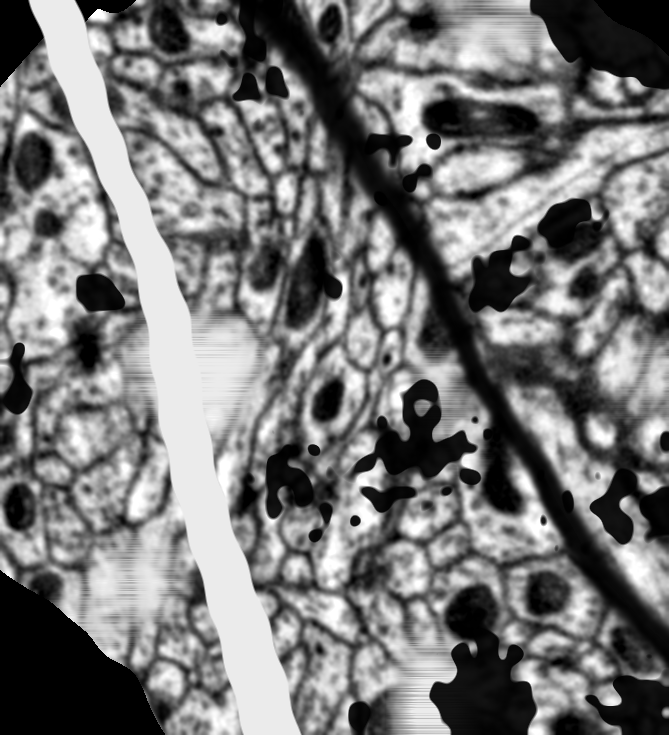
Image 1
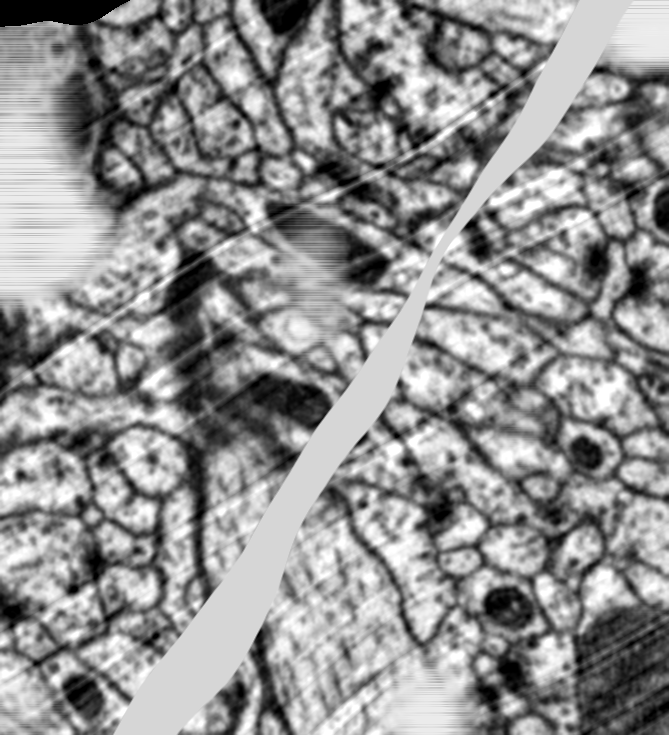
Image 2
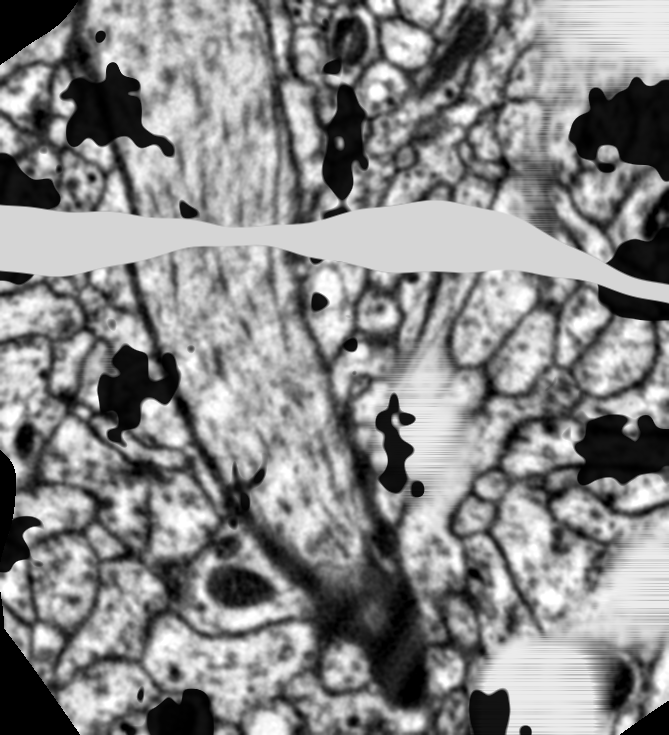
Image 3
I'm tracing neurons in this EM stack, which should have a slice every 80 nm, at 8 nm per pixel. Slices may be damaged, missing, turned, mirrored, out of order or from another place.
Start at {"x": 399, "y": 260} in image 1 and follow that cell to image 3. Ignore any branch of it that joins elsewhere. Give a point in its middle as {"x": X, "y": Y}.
{"x": 366, "y": 407}

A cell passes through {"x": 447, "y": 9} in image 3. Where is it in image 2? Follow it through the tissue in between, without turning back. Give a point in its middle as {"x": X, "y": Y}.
{"x": 661, "y": 593}

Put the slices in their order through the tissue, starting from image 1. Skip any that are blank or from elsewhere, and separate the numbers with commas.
1, 2, 3

